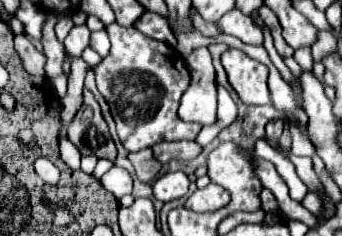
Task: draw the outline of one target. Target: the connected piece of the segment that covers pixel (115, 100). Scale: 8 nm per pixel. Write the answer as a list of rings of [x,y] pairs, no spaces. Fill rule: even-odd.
[[[117,22],[107,26],[107,34],[111,38],[111,50],[95,68],[97,88],[111,106],[117,134],[125,150],[137,152],[163,140],[195,140],[201,124],[189,124],[177,116],[179,100],[189,86],[185,58],[175,48],[151,40],[135,32],[135,28],[119,26]]]

